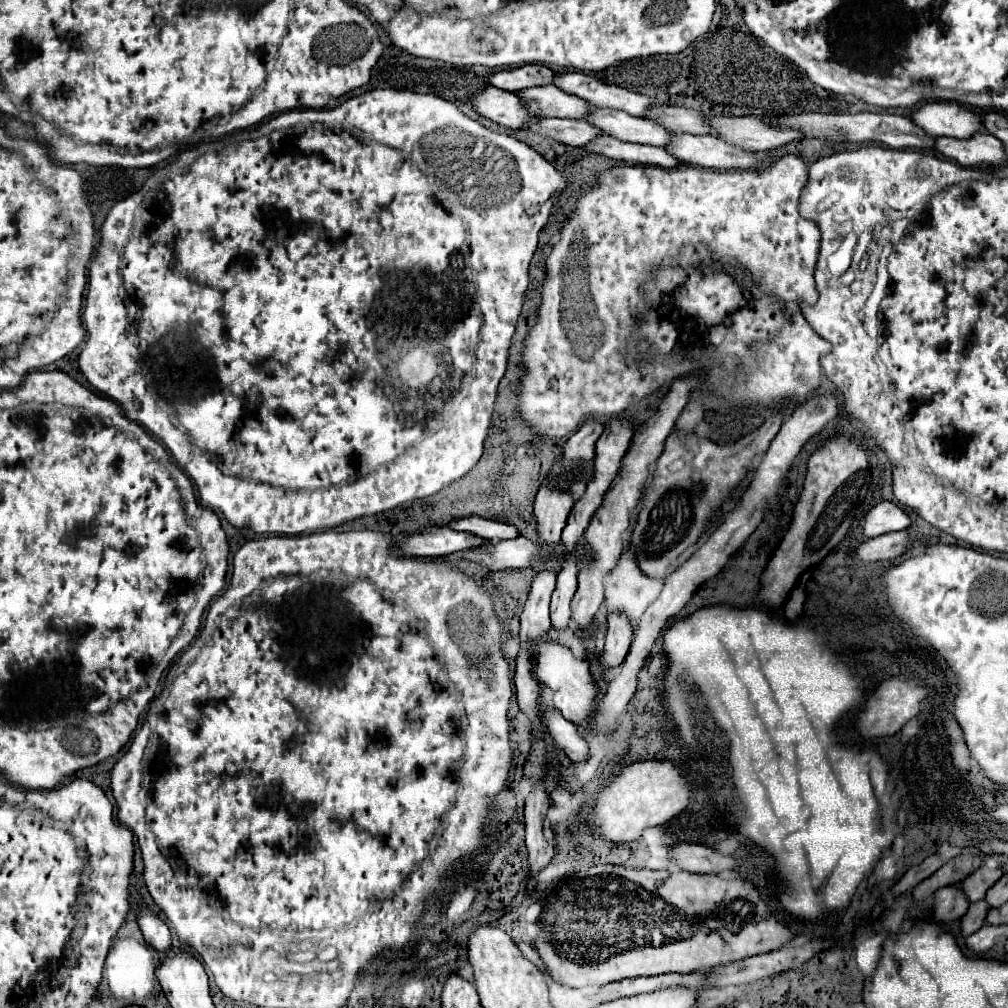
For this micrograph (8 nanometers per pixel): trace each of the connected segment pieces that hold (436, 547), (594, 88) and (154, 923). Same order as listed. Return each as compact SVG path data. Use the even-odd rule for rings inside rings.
M428 528L428 530L422 530L422 532L410 534L410 536L406 538L406 542L402 544L402 550L404 550L406 554L420 556L420 558L446 558L446 556L450 556L450 554L454 554L454 552L464 552L464 550L468 550L468 548L478 548L478 546L482 546L484 542L488 542L488 540L476 538L474 534L468 534L468 532L458 532L458 530L452 530L452 528Z
M584 72L556 74L556 82L552 82L552 84L572 96L586 100L594 108L610 106L614 110L624 110L624 106L632 106L632 108L626 108L624 112L632 114L632 116L642 116L650 106L654 106L654 102L642 94L634 94L630 90L606 84ZM640 110L644 110L644 112L640 112Z
M142 904L142 912L138 916L138 924L140 930L144 934L144 940L150 948L158 950L158 952L170 952L172 950L172 938L170 938L170 930L168 926L148 910L146 904Z

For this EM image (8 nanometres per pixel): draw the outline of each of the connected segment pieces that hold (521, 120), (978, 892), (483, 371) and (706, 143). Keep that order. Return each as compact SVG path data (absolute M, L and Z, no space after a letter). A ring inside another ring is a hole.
M492 86L478 92L476 96L470 96L470 104L472 110L476 110L480 116L512 130L520 130L526 126L528 120L536 118L524 108L524 104L520 102L520 98L516 98L516 94Z
M980 866L974 874L970 874L966 880L962 880L958 884L958 888L964 892L964 896L968 898L968 902L978 902L984 898L984 894L988 892L988 888L992 884L996 884L996 880L1002 876L1002 868L1000 866Z
M372 90L372 92L364 92L364 94L360 94L360 96L354 96L354 98L350 98L350 100L346 100L346 102L344 102L344 104L342 104L342 106L338 106L338 108L334 108L334 110L302 110L302 112L296 112L296 116L298 116L298 118L296 118L296 120L306 120L306 122L324 122L324 124L330 124L330 126L332 126L332 124L344 124L344 122L348 122L348 126L352 126L352 128L358 128L358 130L362 130L362 132L368 132L368 134L370 134L370 136L372 136L372 138L374 138L374 140L366 140L366 142L364 142L364 140L362 140L362 138L358 138L358 136L352 136L352 134L348 134L348 132L334 132L334 130L332 130L332 128L330 128L330 126L320 126L320 124L310 124L310 126L298 126L298 128L280 128L280 130L278 130L278 132L276 132L276 130L274 130L274 132L270 132L270 134L266 134L266 136L260 136L260 138L256 138L256 140L242 140L242 142L228 142L228 144L226 144L226 142L212 142L212 144L204 144L204 146L202 146L202 148L200 148L200 150L188 150L188 152L182 152L182 154L180 154L180 156L178 156L178 158L176 158L176 160L174 160L174 162L172 162L172 164L168 164L168 166L166 166L166 168L164 168L164 176L166 176L166 178L164 178L164 180L162 180L162 182L160 182L160 186L158 186L158 188L156 188L156 190L154 190L154 192L150 192L150 194L148 194L148 196L146 196L146 200L144 200L144 204L142 204L142 206L140 206L140 208L138 208L138 204L140 204L140 194L132 194L132 196L130 196L130 198L126 198L126 200L122 200L122 202L118 202L118 204L116 204L116 206L112 206L112 210L110 210L110 212L108 212L108 216L106 216L106 220L104 220L104 224L102 224L102 232L100 232L100 248L98 248L98 252L96 252L96 256L94 256L94 260L92 260L92 264L90 264L90 272L88 272L88 292L86 292L86 306L84 306L84 312L82 312L82 324L84 324L84 328L86 328L86 340L84 340L84 348L82 348L82 352L80 352L80 370L82 370L82 372L84 372L84 376L86 376L86 378L88 378L88 382L90 382L90 384L92 384L92 386L94 386L94 388L96 388L96 390L98 390L98 392L102 392L102 394L106 394L106 398L110 398L110 400L114 400L114 402L118 402L118 404L120 404L120 406L122 406L122 408L124 408L124 414L126 414L126 416L128 416L128 418L130 418L130 420L134 420L134 422L138 422L138 424L142 424L142 426L144 426L144 428L148 428L148 430L150 430L150 433L151 433L151 434L152 434L152 435L153 435L153 434L154 434L154 436L155 436L155 437L156 437L156 438L158 438L158 439L157 439L157 440L159 440L159 441L160 441L160 442L161 442L161 444L164 444L164 446L166 446L166 448L168 448L168 450L170 450L170 452L172 452L172 456L174 456L174 460L176 460L176 462L178 462L178 466L180 466L180 468L182 468L182 470L184 470L184 472L186 472L186 474L188 474L188 476L190 476L190 478L192 478L192 480L194 480L194 484L196 484L196 486L198 486L198 492L200 492L200 504L202 504L202 506L204 506L204 508L210 508L210 510L214 510L214 508L218 508L218 510L220 510L220 512L222 512L222 514L224 514L224 516L226 516L226 520L228 520L228 522L230 522L230 524L232 524L232 526L236 526L236 528L250 528L250 530L252 530L252 532L254 532L254 533L255 533L255 534L258 534L258 535L269 535L269 534L270 534L270 535L271 535L271 534L282 534L282 535L288 535L288 536L298 536L298 534L310 534L310 532L320 532L320 530L322 530L322 528L334 528L334 526L338 526L338 524L344 524L344 522L350 522L350 520L354 520L354 518L360 518L360 516L370 516L370 514L378 514L378 512L384 512L384 510L392 510L392 508L396 508L396 506L400 506L400 504L404 504L404 502L410 502L410 500L418 500L418 498L426 498L426 496L432 496L432 494L436 494L436 492L438 492L438 490L442 490L442 488L446 488L446 486L448 486L448 484L452 484L452 482L456 482L456 480L460 480L460 478L462 478L462 476L464 476L464 474L468 474L468 472L470 472L470 470L472 470L472 468L474 468L474 464L476 464L476 462L478 462L478 460L480 460L480 456L482 456L482 444L484 444L484 440L486 440L486 434L488 434L488 426L490 426L490 418L492 418L492 412L494 412L494 402L496 402L496 388L498 388L498 382L500 382L500 378L502 378L502 376L504 376L504 370L506 370L506 356L508 356L508 348L510 348L510 340L512 340L512 336L514 336L514 330L516 330L516 322L518 322L518 316L520 316L520 310L522 310L522 304L524 304L524 292L526 292L526 288L528 288L528 266L530 266L530 260L532 260L532 256L534 256L534 252L536 252L536 246L538 246L538 232L540 232L540 228L542 228L542 226L544 226L544 224L546 224L546 223L547 223L547 221L548 221L548 218L549 218L549 216L550 216L550 211L551 211L551 208L552 208L552 201L553 201L553 200L554 200L554 198L553 198L553 197L552 197L552 196L554 196L554 194L558 194L558 192L562 192L562 190L564 190L564 188L566 188L566 184L568 184L568 178L564 178L564 176L562 176L562 174L558 174L558 172L556 172L556 168L554 168L554 166L552 166L552 164L550 164L550 162L546 162L546 160L544 160L544 158L542 158L542 156L540 156L540 154L538 154L538 152L536 152L536 150L534 150L534 148L530 148L530 146L528 146L528 144L524 144L524 142L520 142L520 140L516 140L516 138L512 138L512 136L506 136L506 134L498 134L498 132L496 132L496 134L494 134L494 132L492 132L492 130L488 130L488 128L484 128L484 126L482 126L482 124L478 124L478 122L476 122L476 120L472 120L472 118L468 118L468 116L464 116L464 114L462 114L462 112L460 112L460 110L458 110L458 108L456 108L456 106L454 106L454 104L450 104L450 102L446 102L446 100L442 100L442 98L438 98L438 96L434 96L434 94L430 94L430 93L424 93L424 94L423 94L423 93L416 93L416 92L408 92L408 90ZM476 138L484 138L484 142L488 142L488 146L500 146L500 150L508 150L508 154L512 154L512 162L516 162L516 170L520 170L520 190L516 190L516 198L512 198L512 202L480 202L480 206L458 206L458 210L456 210L456 212L458 212L458 214L460 214L460 218L462 218L462 220L460 220L460 218L458 218L458 216L454 216L454 214L450 214L450 212L446 212L446 210L444 210L444 206L442 206L442 204L440 204L440 200L438 200L438 186L436 186L436 184L432 184L432 182L430 182L430 180L428 180L428 178L426 178L426 176L424 176L424 174L432 174L432 180L434 180L434 182L436 182L436 178L440 178L440 174L436 174L436 170L440 170L440 166L452 166L452 162L468 162L468 158L472 158L472 142L476 142ZM462 222L464 222L464 224L466 224L466 226L468 226L468 234L470 234L470 252L468 252L468 250L466 250L466 228L464 228L464 224L462 224ZM350 242L352 242L352 244L356 244L356 246L362 246L362 250L364 250L364 254L360 254L360 256L358 256L358 254L352 254L352 256L350 256L350 258L344 258L344 252L346 252L346 250L344 250L344 248L348 248L348 244L350 244ZM118 262L120 262L120 274L122 274L122 280L124 280L124 288L126 288L126 292L128 292L128 294L126 294L126 298L124 298L124 302L122 302L122 298L120 298L120 274L118 274ZM128 318L130 318L130 322L136 322L136 348L138 348L138 356L140 356L140 364L142 364L142 368L144 368L144 370L146 370L146 376L148 376L148 380L152 380L152 384L154 384L154 386L156 386L156 390L158 390L158 394L160 394L160 398L164 398L164 400L166 400L166 402L168 402L168 404L170 404L170 406L172 406L172 408L174 408L174 410L176 410L176 418L178 418L178 422L180 422L180 426L182 426L182 428L184 428L184 430L186 430L186 432L188 432L188 436L186 436L186 434L184 434L184 432L182 432L182 430L178 430L178 428L176 428L176 426L174 426L174 424L172 424L172 422L170 422L170 418L168 418L168 414L166 414L166 412L162 412L162 410L160 410L160 408L158 408L158 406L156 406L156 402L154 402L154 398L152 398L152 396L150 396L150 392L148 392L148 390L146 390L146 382L144 382L144 378L142 378L142 374L140 374L140 370L138 370L138 362L136 362L136 360L134 360L134 358L132 358L132 354L130 354L130 344L128 344L128 330L126 330L126 326L128 326ZM376 342L384 342L384 344L388 344L388 346L384 346L384 362L382 362L382 360L380 360L380 356L378 356L378 350L376 350ZM400 360L408 360L408 380L406 380L406 374L404 374L404 372L400 372ZM358 434L366 434L366 440L350 440L350 438L348 438L348 436L358 436Z
M674 134L672 142L664 148L668 148L670 154L676 154L680 162L714 170L750 170L772 162L766 152L746 152L712 136Z

